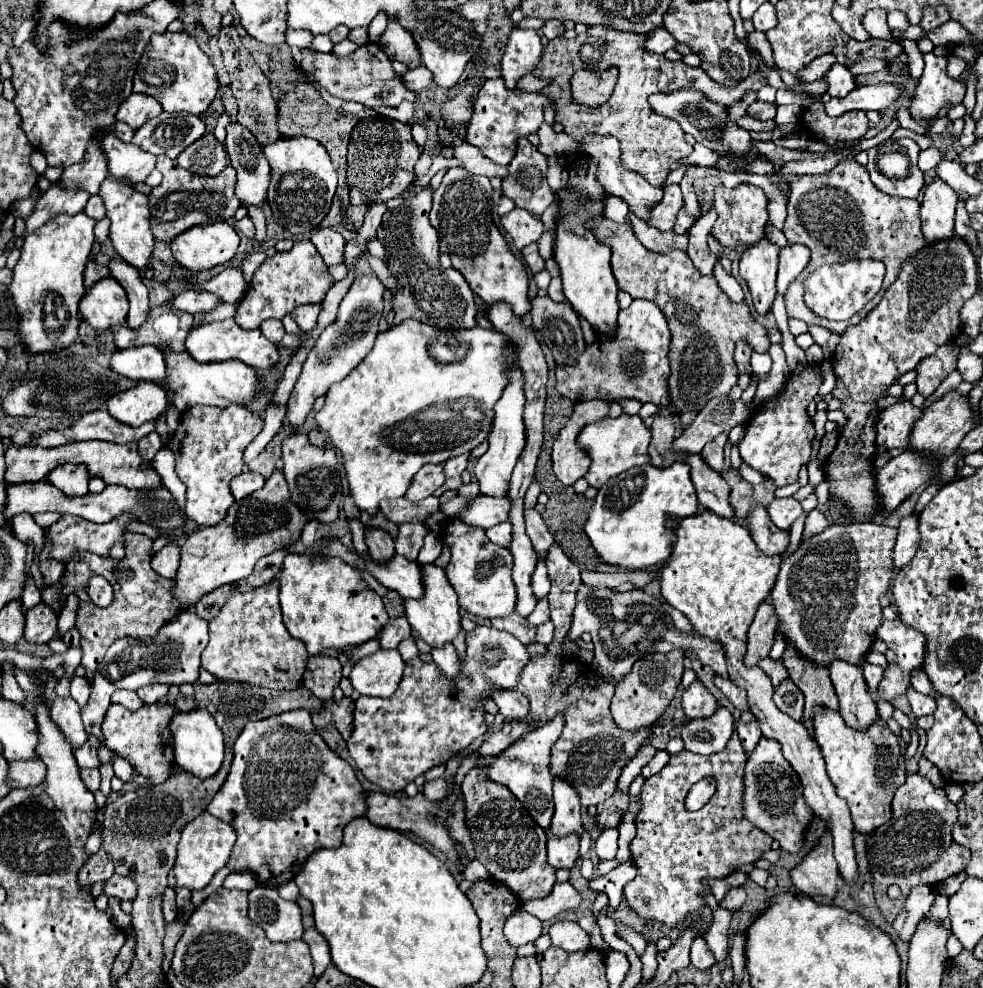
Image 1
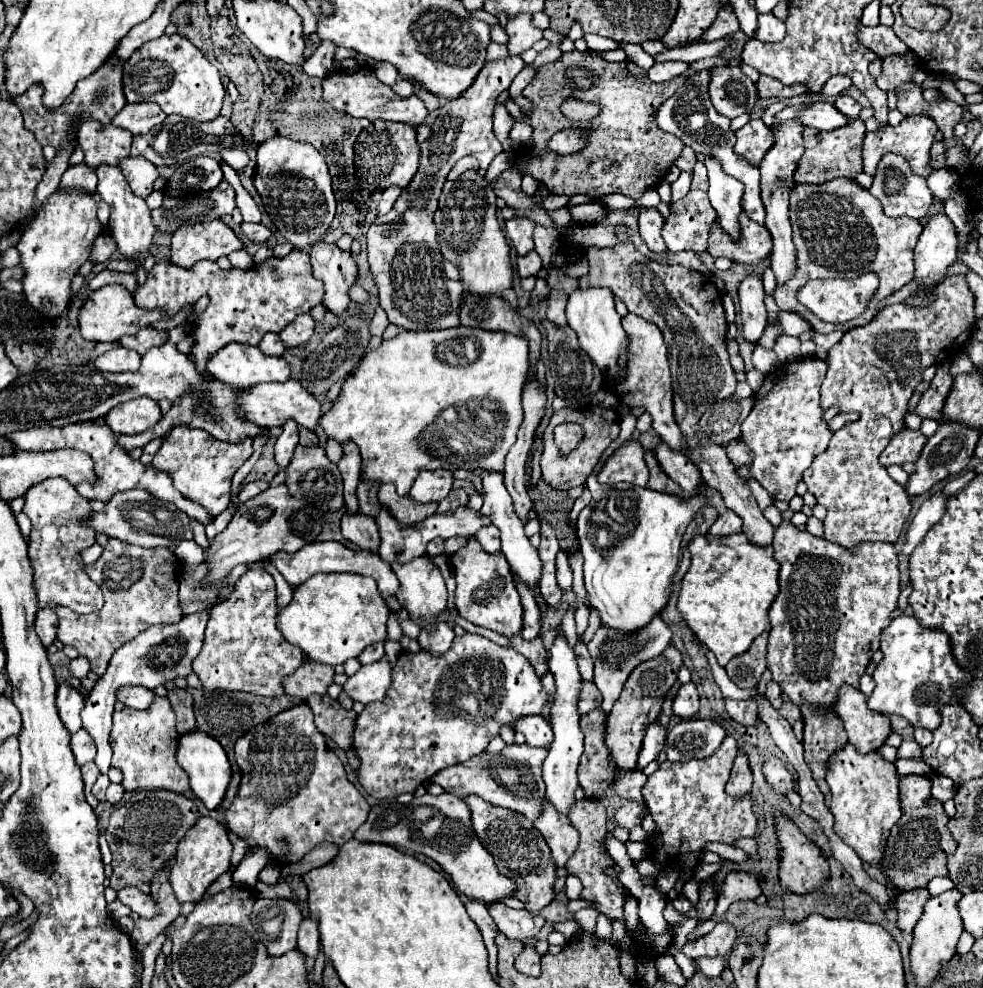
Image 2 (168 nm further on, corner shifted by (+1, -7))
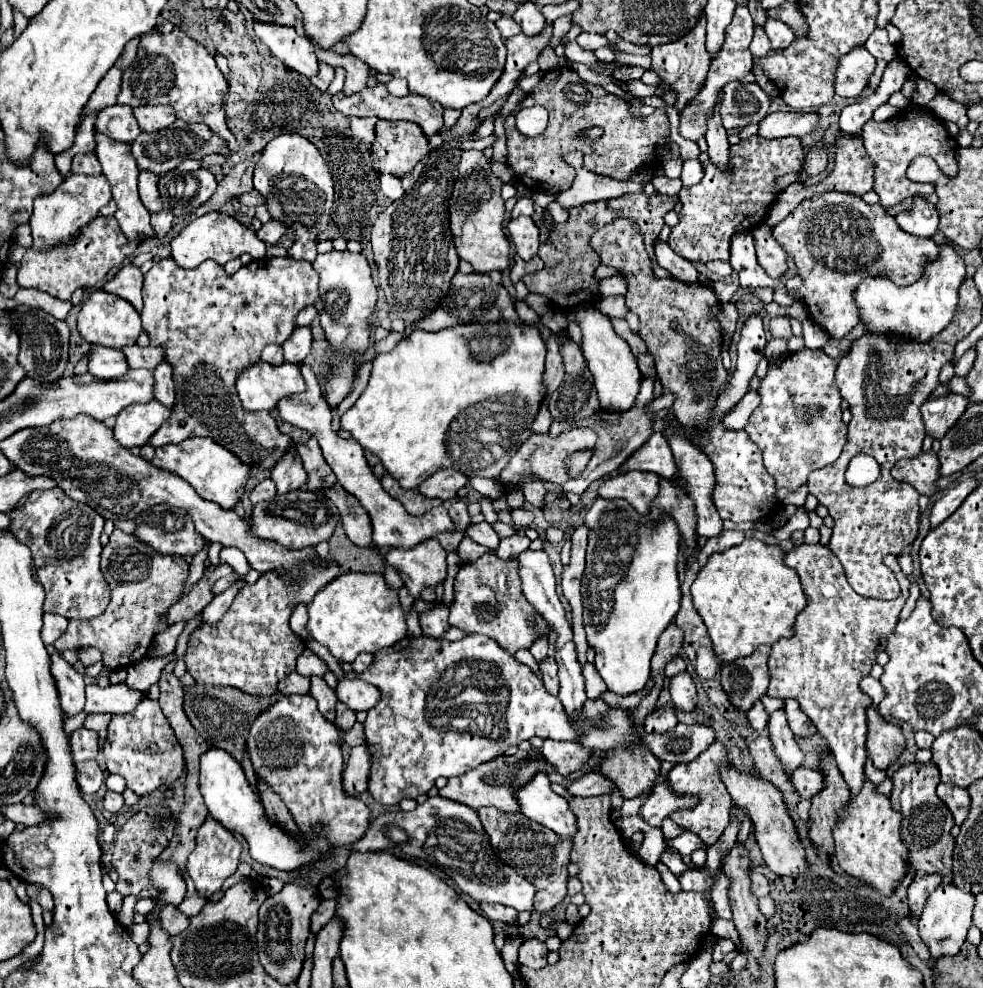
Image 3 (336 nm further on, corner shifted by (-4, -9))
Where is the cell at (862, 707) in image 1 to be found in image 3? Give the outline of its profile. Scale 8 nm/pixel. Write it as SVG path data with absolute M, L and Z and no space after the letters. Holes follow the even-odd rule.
M873 705L867 707L867 757L873 759L877 769L887 769L905 749L901 727L885 721Z

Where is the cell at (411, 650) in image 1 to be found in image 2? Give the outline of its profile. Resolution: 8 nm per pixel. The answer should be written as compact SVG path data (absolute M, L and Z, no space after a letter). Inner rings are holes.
M390 609L390 619L388 619L388 635L390 639L394 641L400 641L402 637L402 629L400 629L400 623L398 623L398 615L394 609Z

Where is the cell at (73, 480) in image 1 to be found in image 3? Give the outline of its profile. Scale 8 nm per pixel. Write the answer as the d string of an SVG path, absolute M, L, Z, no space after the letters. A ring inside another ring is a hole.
M59 487L29 493L23 509L11 511L9 515L15 521L15 523L11 523L9 529L33 553L35 573L37 573L37 577L39 577L39 581L47 593L45 613L57 613L57 615L63 615L67 619L93 619L93 617L101 615L107 609L109 597L111 597L109 585L107 585L107 581L99 569L99 555L101 555L99 537L103 533L105 519L97 511L93 511L89 505L77 503L71 497L67 497L63 493L63 489L59 489Z

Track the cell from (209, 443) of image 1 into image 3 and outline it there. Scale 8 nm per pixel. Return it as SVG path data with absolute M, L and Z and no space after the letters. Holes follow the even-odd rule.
M191 437L177 445L163 445L155 449L155 467L167 469L183 477L191 487L197 491L199 497L217 503L223 509L233 509L235 503L243 495L243 485L249 479L251 467L247 463L241 463L239 457L235 457L225 447L217 445L213 439L207 437Z

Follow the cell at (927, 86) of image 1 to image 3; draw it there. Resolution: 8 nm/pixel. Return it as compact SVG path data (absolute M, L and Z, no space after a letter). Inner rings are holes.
M922 108L900 110L893 119L885 123L875 123L867 121L863 127L863 143L869 153L869 157L875 163L875 185L873 191L879 195L879 203L883 207L893 207L901 203L907 197L913 195L931 195L935 193L933 183L913 183L907 179L905 171L909 163L917 155L929 155L935 159L935 163L941 167L945 175L955 175L957 173L957 161L955 161L955 151L957 151L957 141L949 139L949 133L945 128L945 123L937 117L933 111L927 113Z

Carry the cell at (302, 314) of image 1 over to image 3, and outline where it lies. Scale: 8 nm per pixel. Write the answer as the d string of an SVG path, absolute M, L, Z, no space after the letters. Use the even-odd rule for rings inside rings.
M297 327L293 331L293 335L283 343L285 361L289 361L289 363L303 363L303 359L311 351L311 341L313 341L311 327Z

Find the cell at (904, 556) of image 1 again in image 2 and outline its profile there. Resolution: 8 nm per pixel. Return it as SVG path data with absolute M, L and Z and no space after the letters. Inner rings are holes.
M936 491L932 497L928 497L920 505L916 517L912 519L912 523L910 523L908 531L906 531L906 543L902 547L902 555L910 555L914 551L914 547L918 547L922 543L928 529L944 517L946 501L948 501L948 497L942 491Z

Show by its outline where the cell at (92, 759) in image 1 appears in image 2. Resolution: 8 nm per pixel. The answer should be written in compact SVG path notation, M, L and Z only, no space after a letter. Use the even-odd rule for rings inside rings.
M84 727L72 735L70 747L72 747L72 753L74 753L78 765L84 765L84 763L88 763L88 761L92 761L96 757L94 741L90 739L90 735L88 735L88 731Z

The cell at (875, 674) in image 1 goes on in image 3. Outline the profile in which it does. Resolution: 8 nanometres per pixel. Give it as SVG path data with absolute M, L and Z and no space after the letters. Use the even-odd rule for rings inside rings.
M869 675L869 677L865 677L865 679L861 681L861 689L863 689L863 693L867 693L867 695L871 697L871 701L873 701L873 707L877 707L877 705L881 703L881 699L885 697L883 685L881 685L877 679L873 679L871 675Z

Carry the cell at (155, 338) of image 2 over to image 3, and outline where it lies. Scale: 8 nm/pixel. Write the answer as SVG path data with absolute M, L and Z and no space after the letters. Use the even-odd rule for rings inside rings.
M131 345L127 349L123 349L129 369L155 369L159 365L159 361L163 361L165 357L165 349L163 347L139 347L139 345Z

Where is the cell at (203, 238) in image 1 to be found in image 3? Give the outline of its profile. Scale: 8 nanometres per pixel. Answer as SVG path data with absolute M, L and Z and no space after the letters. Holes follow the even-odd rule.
M207 213L195 221L191 221L173 241L171 241L171 249L173 249L173 261L183 267L183 269L193 269L197 265L201 265L207 259L213 259L215 263L223 265L231 259L237 259L241 253L249 253L253 259L263 259L265 257L265 243L257 239L253 229L243 227L237 219L223 215L223 213Z

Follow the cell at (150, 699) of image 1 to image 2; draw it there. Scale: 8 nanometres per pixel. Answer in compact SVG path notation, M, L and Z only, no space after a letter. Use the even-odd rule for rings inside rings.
M120 687L118 691L118 701L124 703L124 707L130 707L130 709L146 709L150 707L154 699L154 693L146 687Z

